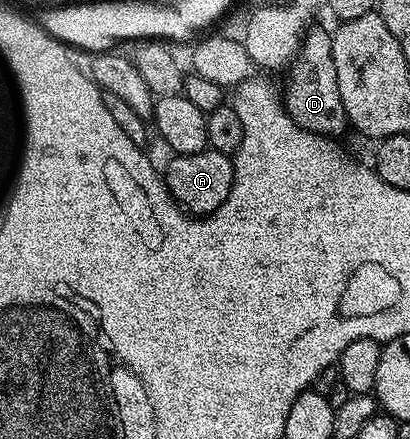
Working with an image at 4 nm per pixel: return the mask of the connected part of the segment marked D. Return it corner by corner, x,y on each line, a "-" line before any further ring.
311,25
302,35
302,46
298,55
288,67
290,75
286,78
284,105
291,120
302,130
310,134
338,136
342,129
347,129
344,104
340,100
340,84
336,80
336,64
332,56
334,39
331,31
322,26

